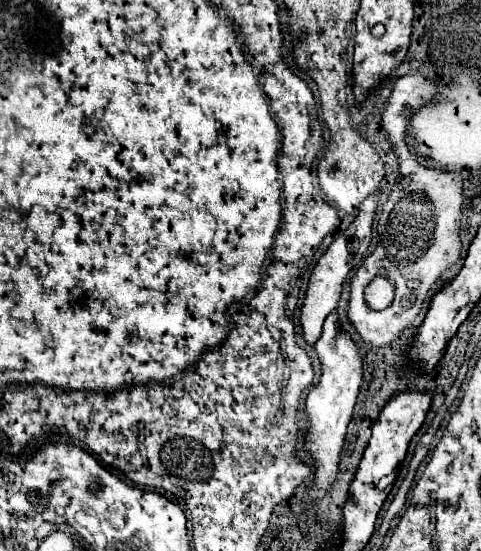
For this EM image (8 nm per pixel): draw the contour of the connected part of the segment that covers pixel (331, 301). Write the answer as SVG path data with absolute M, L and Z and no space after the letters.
M378 188L376 192L372 192L360 204L354 222L342 234L336 236L336 240L320 256L318 264L312 270L312 276L310 276L310 282L308 282L308 290L306 290L306 298L304 298L304 304L302 304L302 316L300 316L300 320L302 320L302 334L304 334L306 342L310 342L310 344L314 344L320 338L324 318L338 306L338 300L340 300L340 294L342 294L342 288L344 288L344 282L346 282L348 274L362 262L364 252L370 246L372 220L374 220L374 214L376 214L376 206L380 202L380 196L382 196L382 190Z

